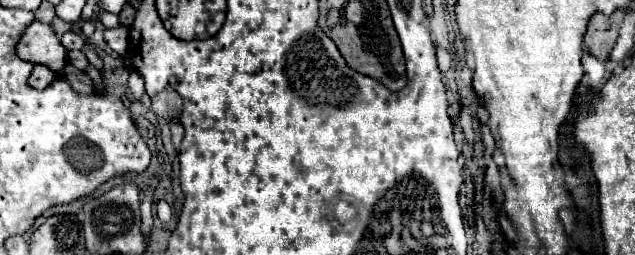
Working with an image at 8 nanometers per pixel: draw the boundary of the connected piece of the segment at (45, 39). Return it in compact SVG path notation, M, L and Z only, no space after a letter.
M32 21L24 29L16 45L16 55L34 65L48 65L56 73L60 73L60 69L66 65L66 49L62 47L54 31L40 21Z

